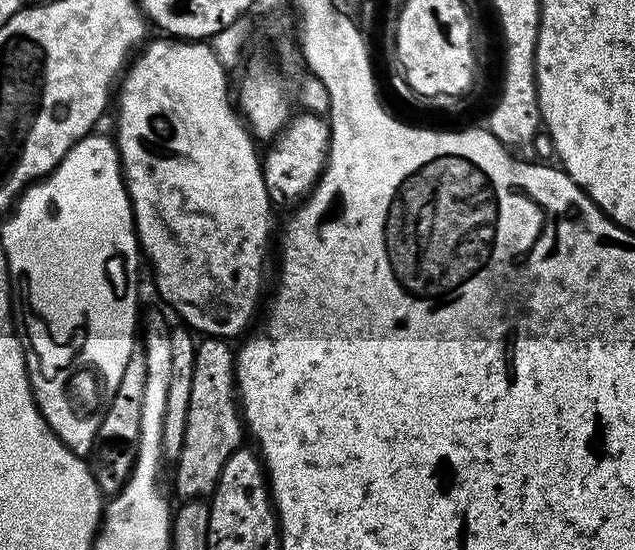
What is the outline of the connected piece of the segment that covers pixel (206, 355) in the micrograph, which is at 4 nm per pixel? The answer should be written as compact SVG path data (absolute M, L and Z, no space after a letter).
M213 336L203 337L197 343L192 400L188 400L188 424L184 428L182 450L176 456L178 467L174 470L174 486L182 500L213 495L228 456L243 445L244 423L234 380L236 354L230 346L229 341Z

